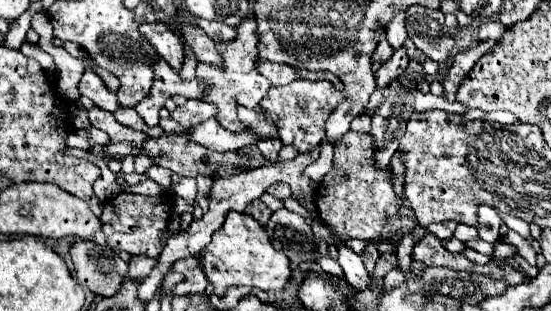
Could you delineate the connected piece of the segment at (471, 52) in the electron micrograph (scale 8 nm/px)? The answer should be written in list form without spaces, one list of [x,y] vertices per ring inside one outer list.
[[[488,39],[488,41],[478,41],[476,47],[470,47],[468,51],[464,53],[456,53],[454,59],[452,59],[452,65],[442,81],[442,87],[444,87],[444,99],[446,101],[454,101],[454,95],[458,91],[458,85],[460,81],[466,77],[466,73],[474,67],[474,63],[488,51],[492,51],[494,47],[498,45],[496,39]]]

